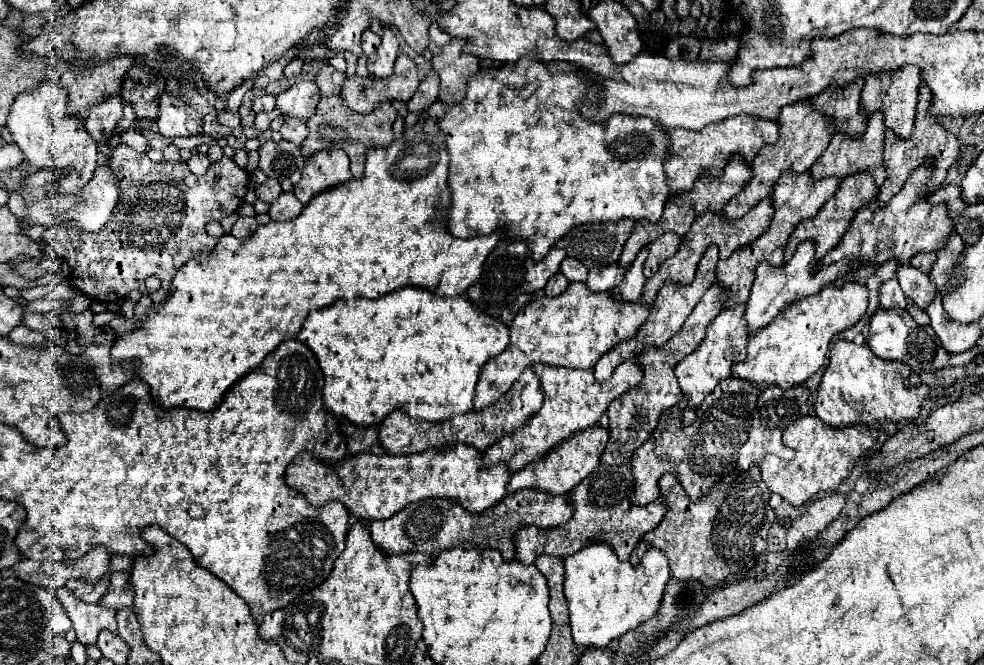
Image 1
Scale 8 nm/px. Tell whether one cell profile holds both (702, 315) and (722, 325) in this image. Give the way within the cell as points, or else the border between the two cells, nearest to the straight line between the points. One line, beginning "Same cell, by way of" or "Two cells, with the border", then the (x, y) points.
Two cells, with the border (684, 395), (677, 376), (675, 376), (675, 366), (687, 354), (697, 349), (697, 346), (705, 339), (707, 326), (724, 310), (725, 306)

